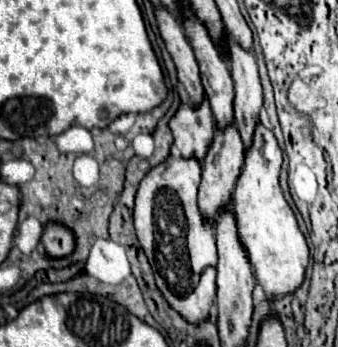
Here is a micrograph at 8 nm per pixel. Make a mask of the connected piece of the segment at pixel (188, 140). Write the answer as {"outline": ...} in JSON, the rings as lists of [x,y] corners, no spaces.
{"outline":[[[206,96],[202,104],[198,104],[198,108],[194,108],[194,104],[190,102],[182,102],[176,114],[170,118],[168,126],[174,134],[174,146],[180,150],[180,154],[184,158],[196,156],[202,162],[216,126]]]}

